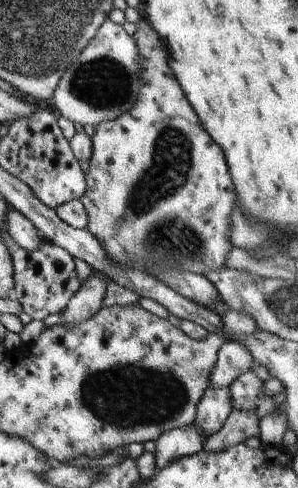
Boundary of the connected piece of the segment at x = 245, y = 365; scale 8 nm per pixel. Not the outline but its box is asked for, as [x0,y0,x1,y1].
[209,340,254,388]

